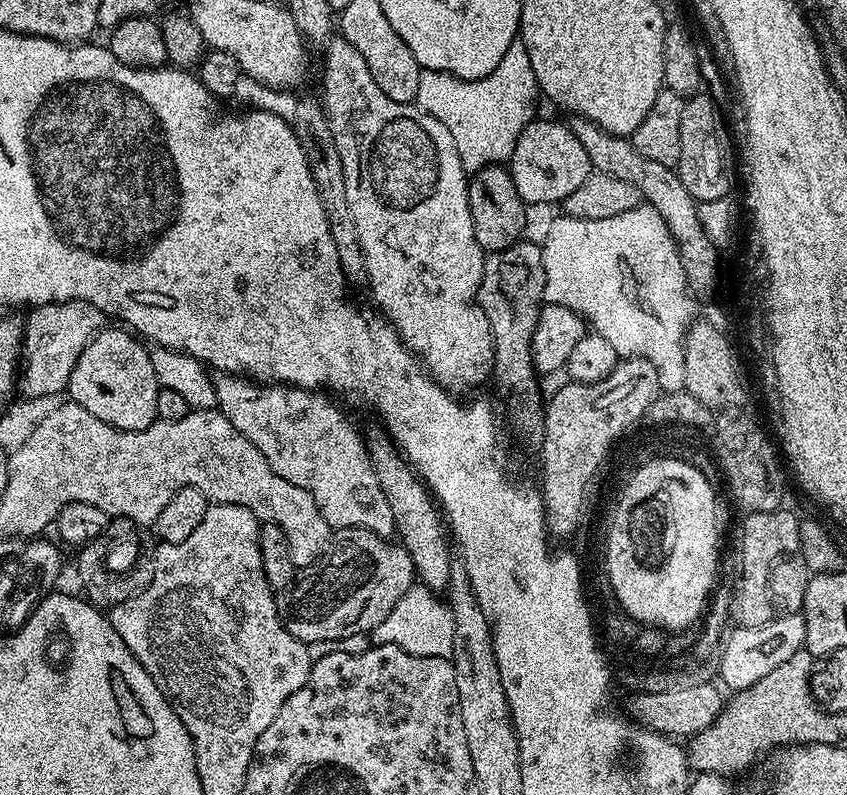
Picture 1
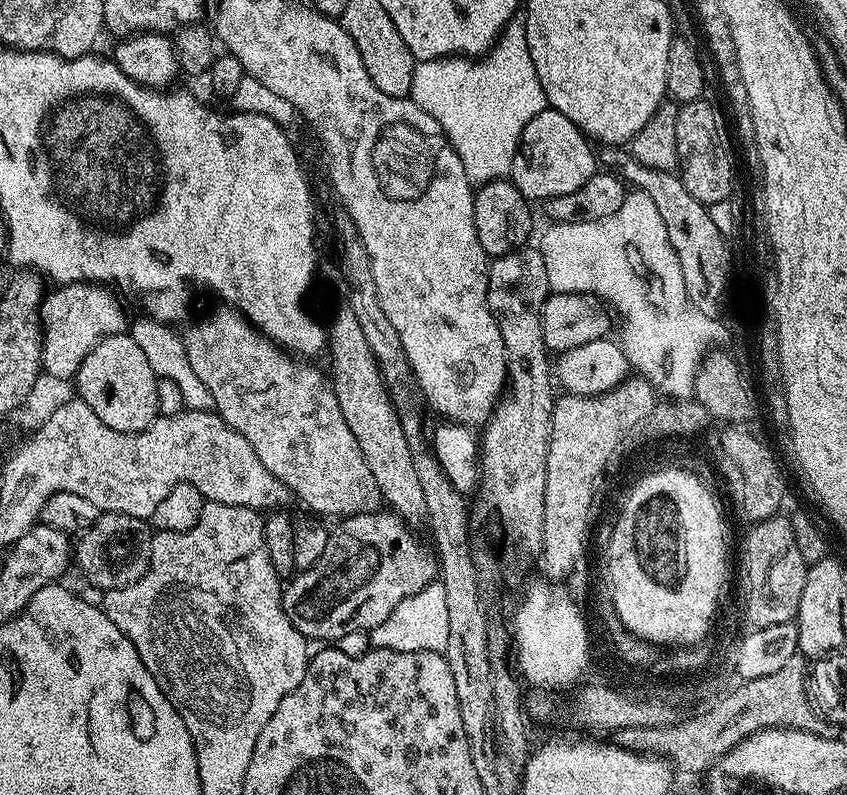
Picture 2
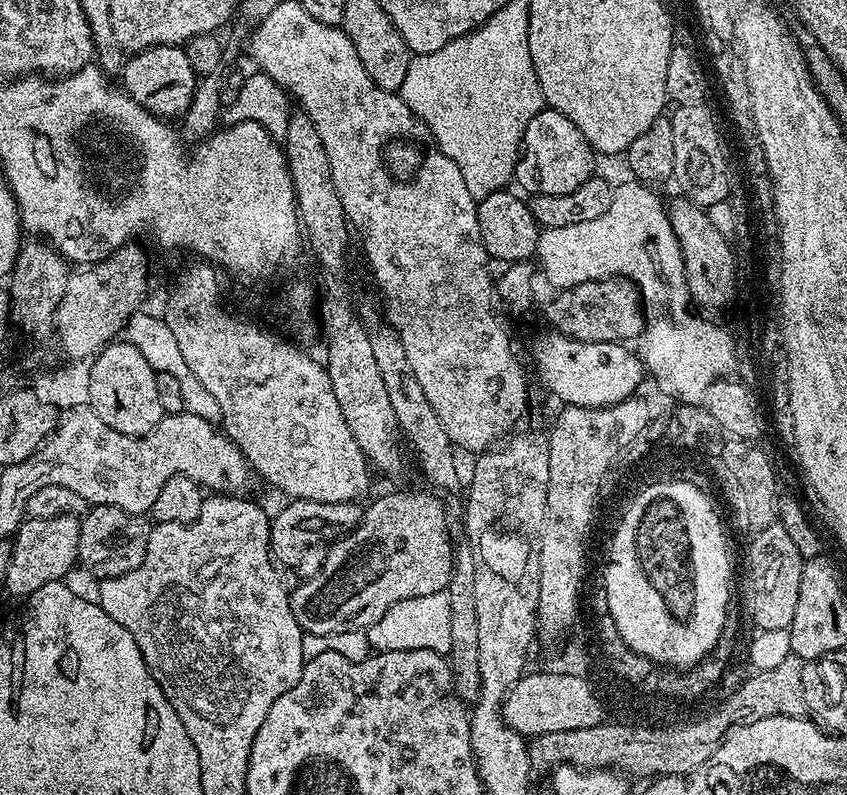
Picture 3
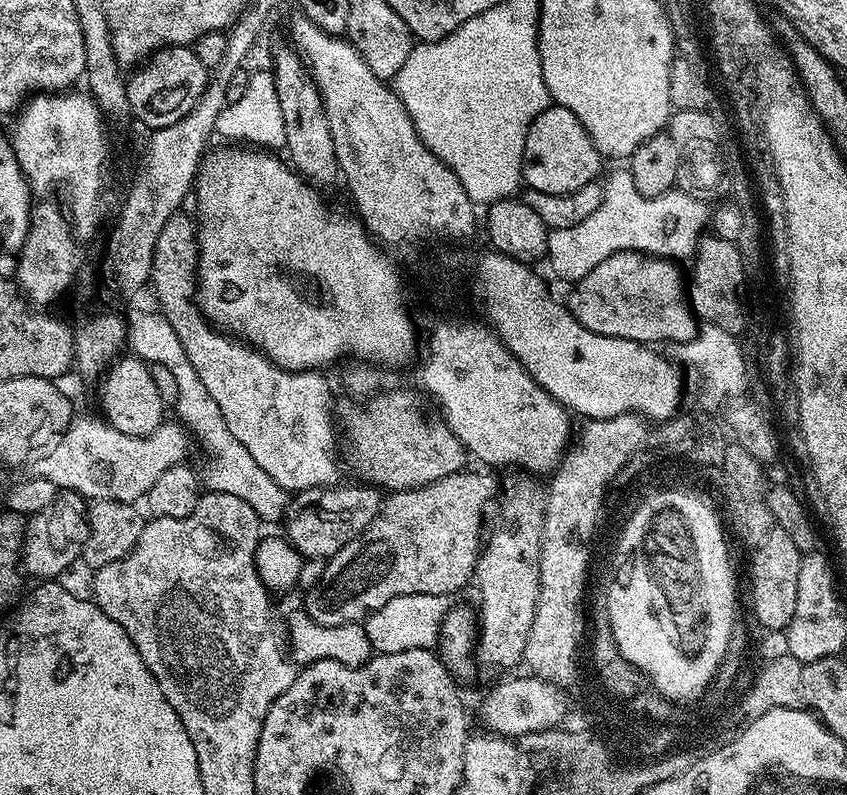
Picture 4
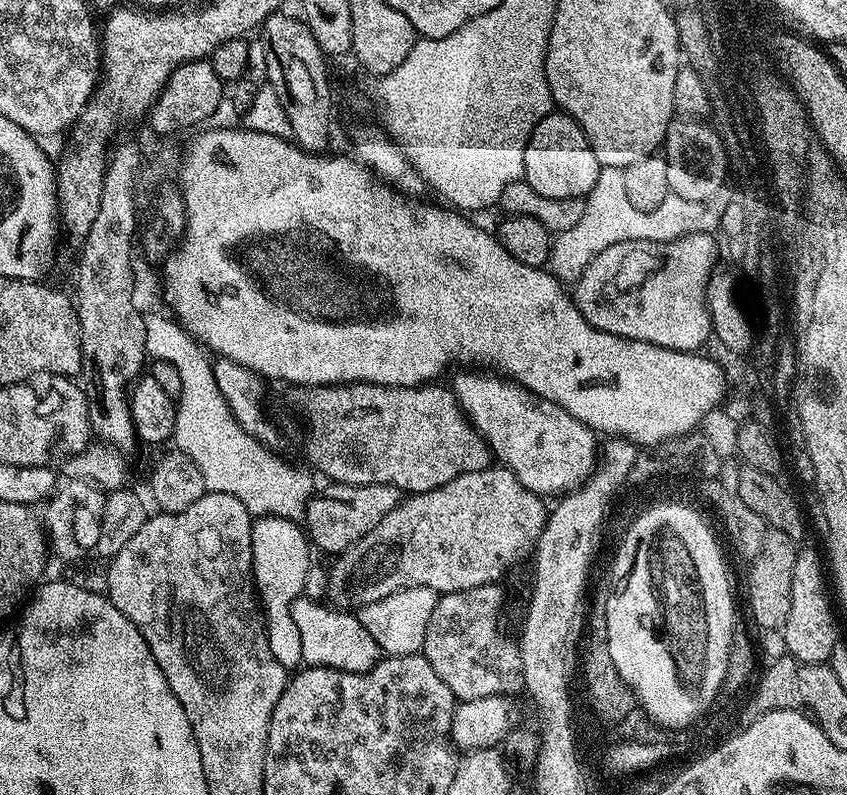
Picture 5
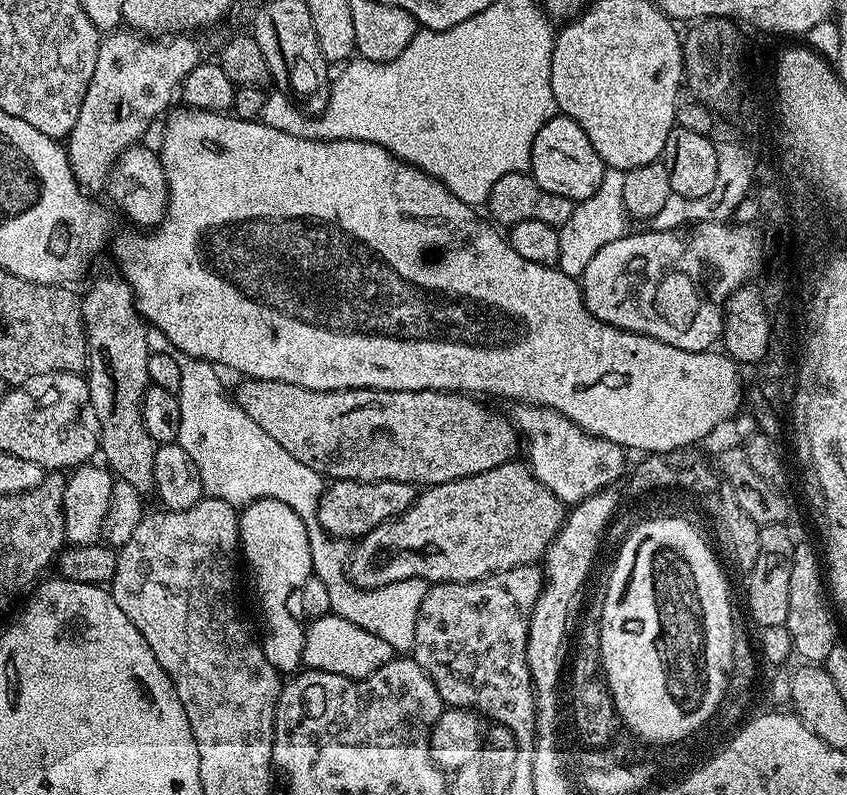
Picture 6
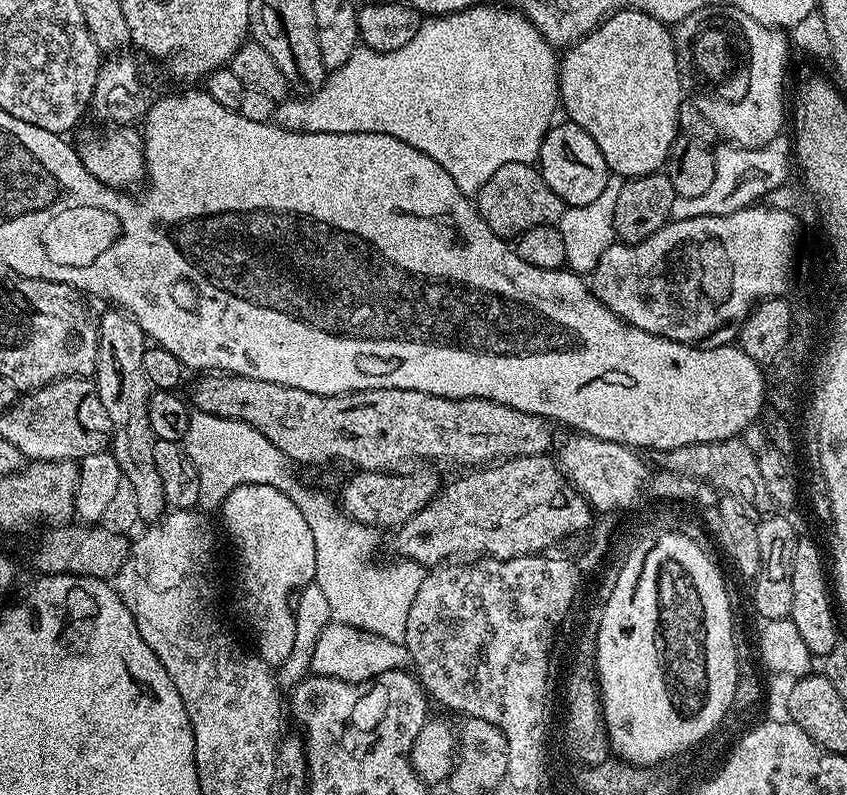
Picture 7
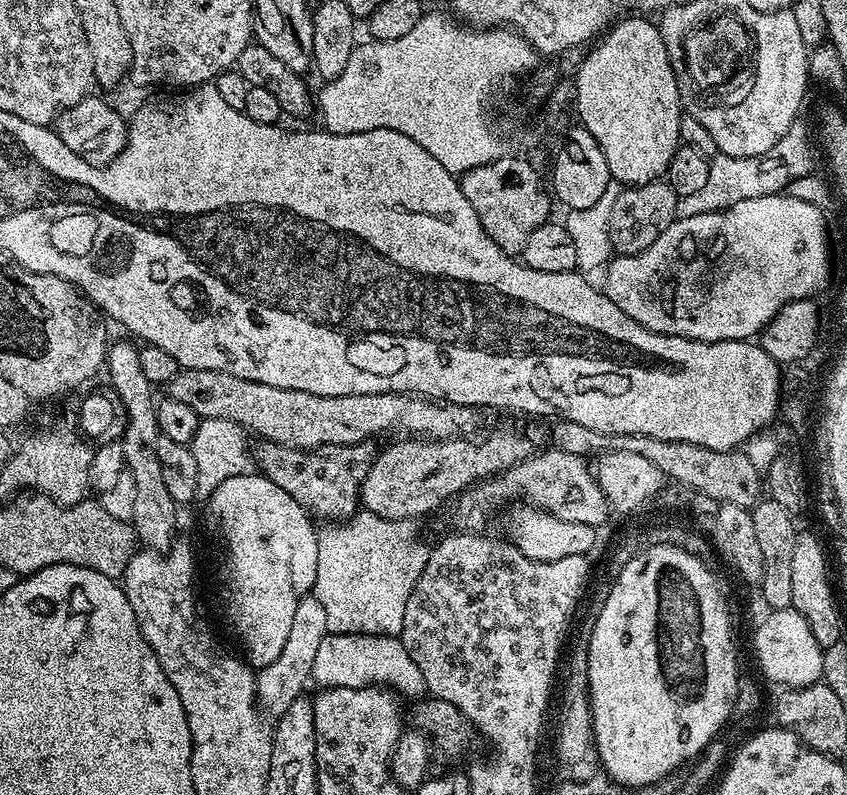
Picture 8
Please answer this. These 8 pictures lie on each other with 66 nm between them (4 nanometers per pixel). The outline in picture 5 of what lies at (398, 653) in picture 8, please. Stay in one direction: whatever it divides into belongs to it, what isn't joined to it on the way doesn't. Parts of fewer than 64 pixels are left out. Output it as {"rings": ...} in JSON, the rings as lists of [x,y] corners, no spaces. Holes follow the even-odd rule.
{"rings":[[[302,594],[290,606],[290,614],[298,625],[298,634],[302,634],[302,661],[309,668],[369,672],[382,659],[378,642],[374,642],[366,626],[362,626],[359,615],[351,611],[329,606],[319,599]]]}

